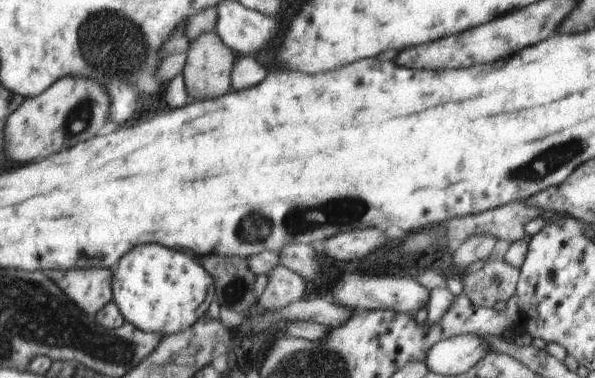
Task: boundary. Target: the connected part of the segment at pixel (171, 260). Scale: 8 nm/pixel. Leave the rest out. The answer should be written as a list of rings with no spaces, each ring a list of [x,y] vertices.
[[[141,245],[141,249],[133,249],[115,273],[112,302],[126,322],[146,332],[162,335],[183,332],[199,321],[209,309],[207,303],[215,300],[213,279],[201,263],[161,245]]]

